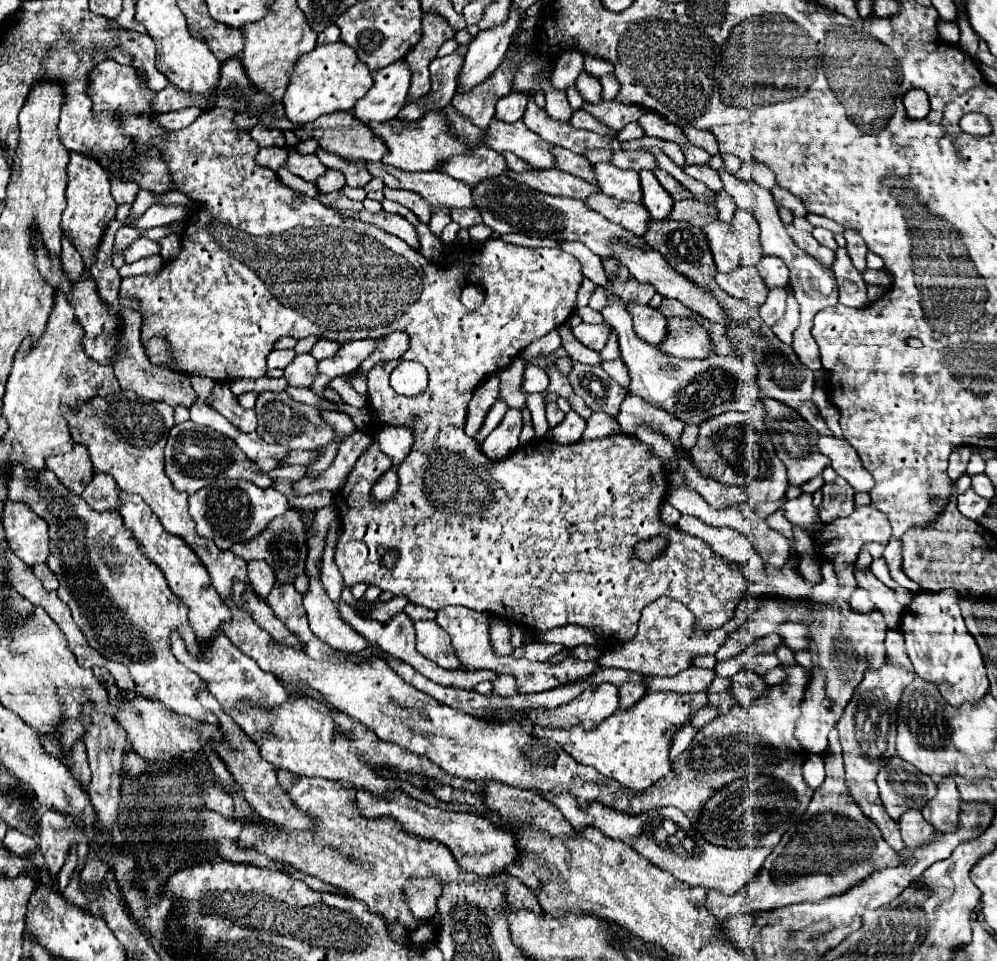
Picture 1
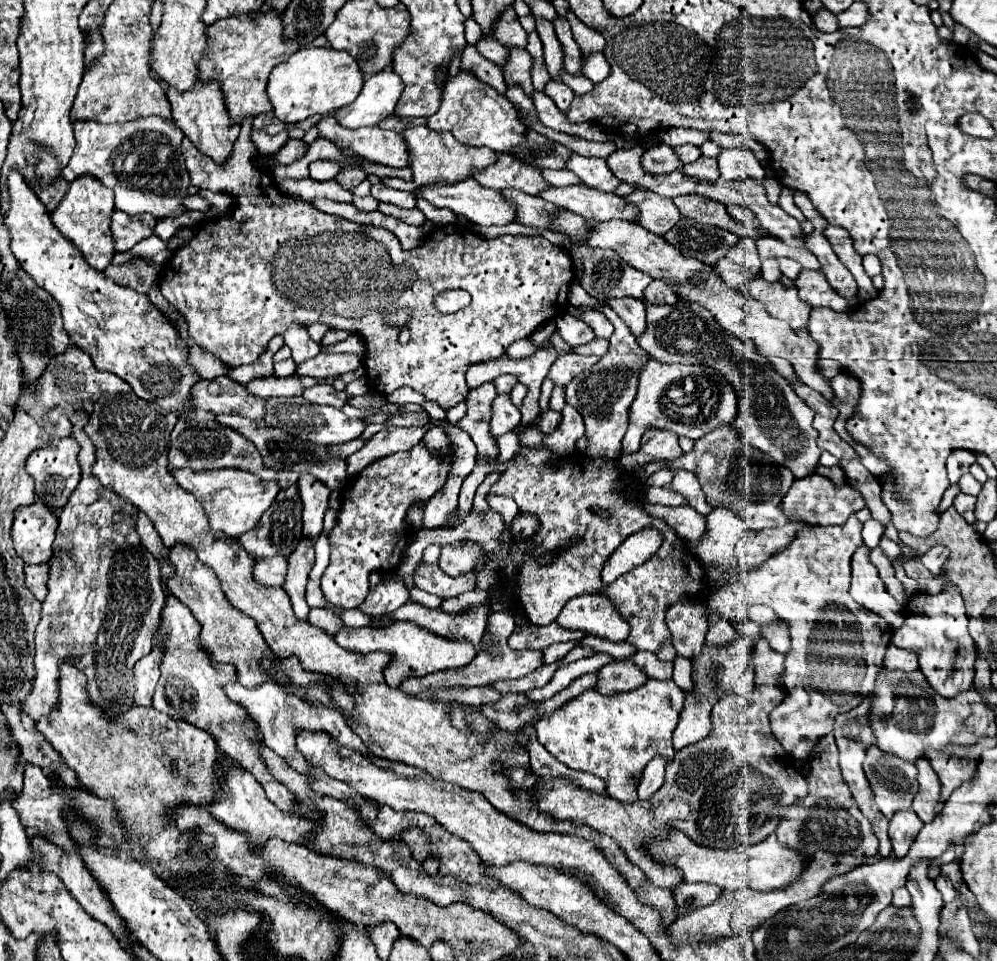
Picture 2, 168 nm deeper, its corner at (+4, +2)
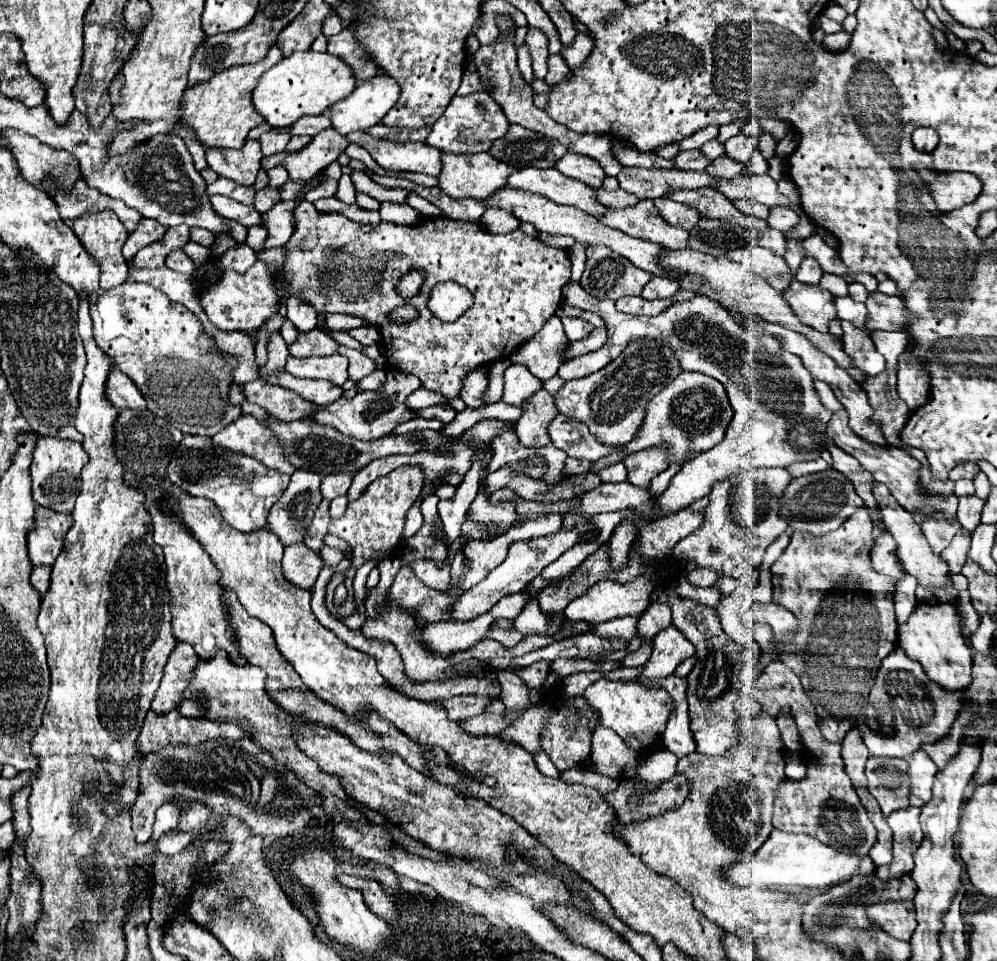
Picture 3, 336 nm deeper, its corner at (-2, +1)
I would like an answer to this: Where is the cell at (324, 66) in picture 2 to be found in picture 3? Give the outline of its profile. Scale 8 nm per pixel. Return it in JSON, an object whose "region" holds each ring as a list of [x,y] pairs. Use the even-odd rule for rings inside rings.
{"region":[[[296,51],[260,75],[252,91],[252,105],[272,127],[288,127],[304,115],[322,115],[330,105],[348,97],[356,87],[350,67],[328,53]]]}

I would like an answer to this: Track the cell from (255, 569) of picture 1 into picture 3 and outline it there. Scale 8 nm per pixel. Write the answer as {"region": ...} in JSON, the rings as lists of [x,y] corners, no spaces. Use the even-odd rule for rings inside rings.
{"region":[[[304,543],[286,547],[284,551],[284,559],[282,559],[284,577],[302,589],[314,587],[322,567],[324,567],[322,555],[312,553],[312,549],[308,549],[308,545]]]}

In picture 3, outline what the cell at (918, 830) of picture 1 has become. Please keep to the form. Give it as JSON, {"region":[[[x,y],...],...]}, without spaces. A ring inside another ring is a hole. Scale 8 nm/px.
{"region":[[[906,807],[900,811],[894,811],[886,817],[890,829],[892,829],[892,853],[894,859],[890,865],[886,865],[884,871],[878,871],[876,875],[880,879],[892,879],[902,877],[912,871],[912,855],[918,849],[922,841],[922,829],[918,823],[920,809],[918,807]]]}

